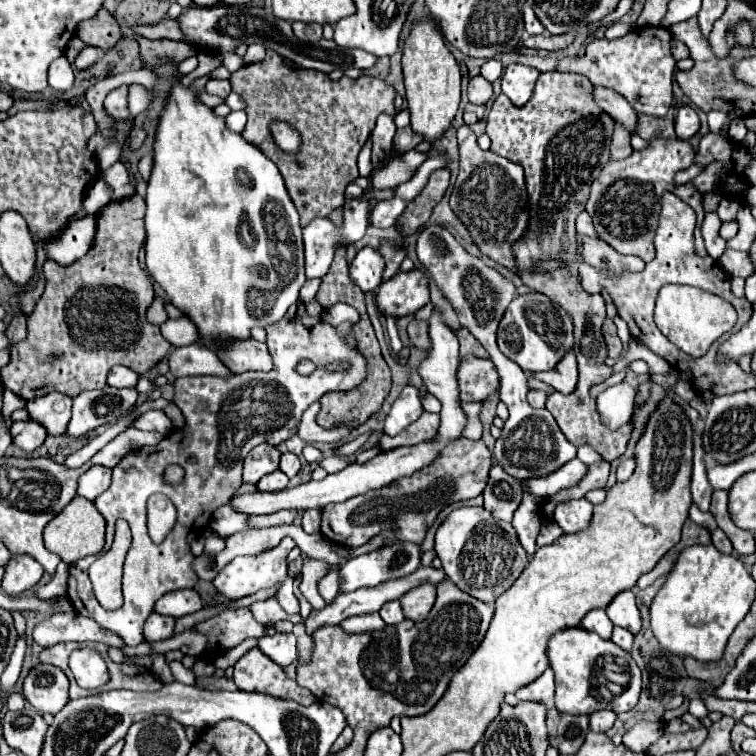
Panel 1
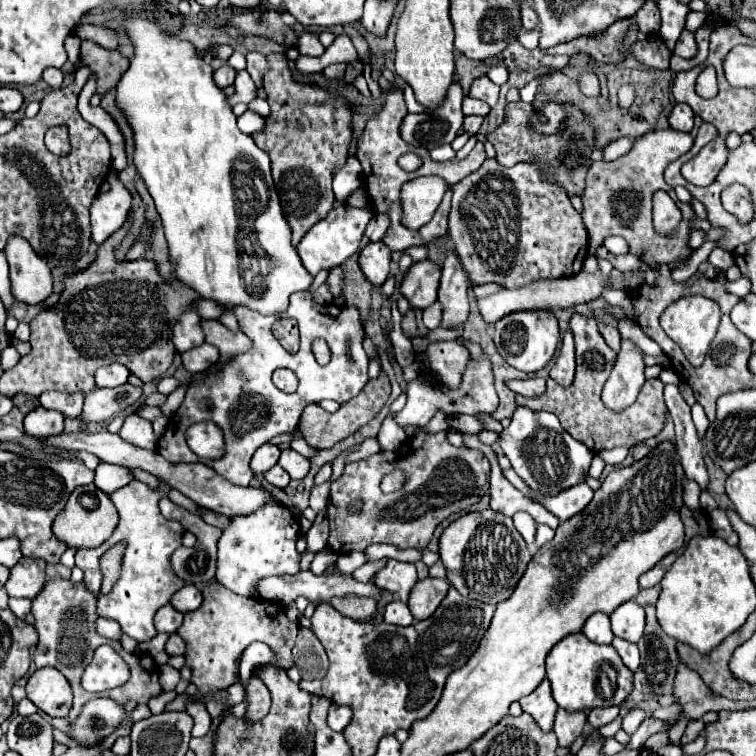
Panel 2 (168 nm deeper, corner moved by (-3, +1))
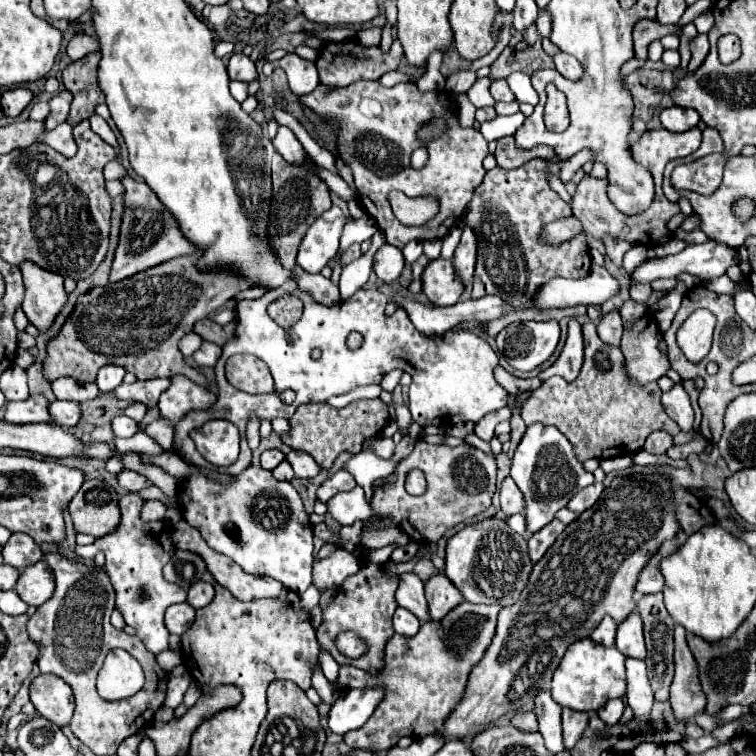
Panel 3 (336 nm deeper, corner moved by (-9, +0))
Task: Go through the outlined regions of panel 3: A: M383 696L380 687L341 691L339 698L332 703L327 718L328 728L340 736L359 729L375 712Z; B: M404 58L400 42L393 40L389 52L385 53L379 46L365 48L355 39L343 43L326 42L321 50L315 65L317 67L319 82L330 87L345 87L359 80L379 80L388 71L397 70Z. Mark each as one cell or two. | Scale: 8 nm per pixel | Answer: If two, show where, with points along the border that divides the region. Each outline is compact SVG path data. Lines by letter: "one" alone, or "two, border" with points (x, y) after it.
A: one
B: one

